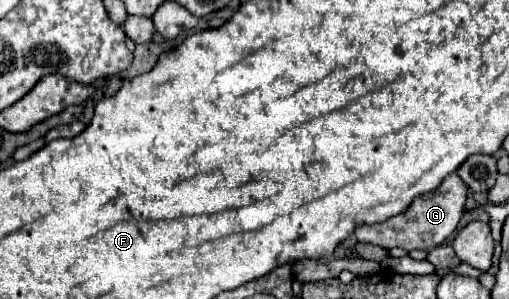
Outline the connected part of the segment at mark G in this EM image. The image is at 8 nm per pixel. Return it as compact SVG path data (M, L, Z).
M449 174L437 190L415 198L409 210L401 212L399 216L391 216L385 222L363 224L355 230L355 236L359 242L377 244L385 250L395 248L395 246L405 248L407 252L409 250L431 250L431 248L443 244L455 232L455 228L463 216L463 210L465 210L465 198L467 198L465 182L457 174Z

